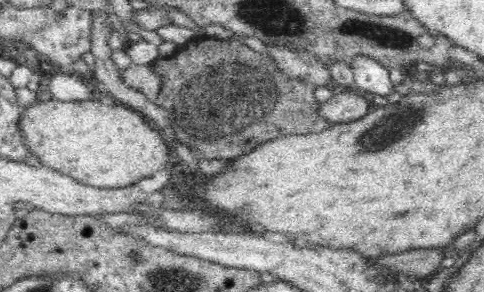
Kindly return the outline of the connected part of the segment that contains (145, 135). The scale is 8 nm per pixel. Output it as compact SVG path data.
M96 97L82 102L50 99L33 103L21 111L17 127L23 136L23 143L42 165L88 186L131 186L133 182L150 178L156 172L170 166L168 152L172 154L172 150L168 150L171 148L169 139L161 129L150 127L146 118L124 105L104 105Z

